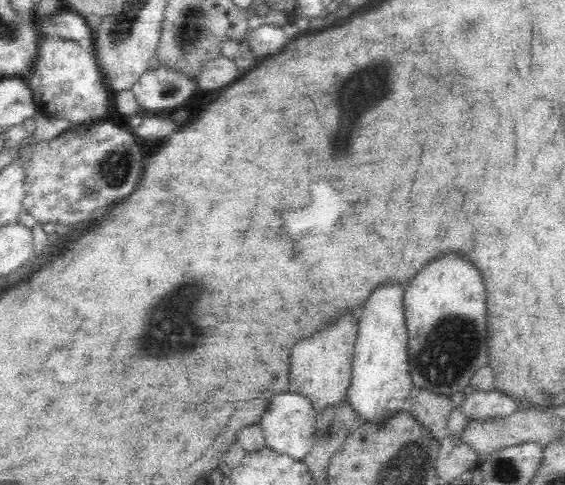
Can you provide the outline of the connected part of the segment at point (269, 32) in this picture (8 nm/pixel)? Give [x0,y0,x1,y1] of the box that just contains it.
[246,23,289,58]

